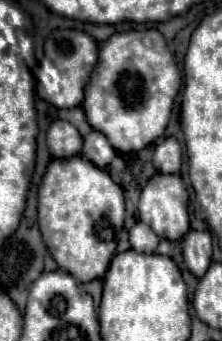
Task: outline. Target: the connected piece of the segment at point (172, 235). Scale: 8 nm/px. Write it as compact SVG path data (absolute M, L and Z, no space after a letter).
M157 173L157 175L153 175L149 179L145 189L141 191L139 219L143 223L147 223L149 227L153 227L153 231L157 231L157 235L161 235L161 237L165 237L169 241L177 241L177 239L181 239L189 231L187 203L189 203L189 193L187 193L181 177L179 175Z

